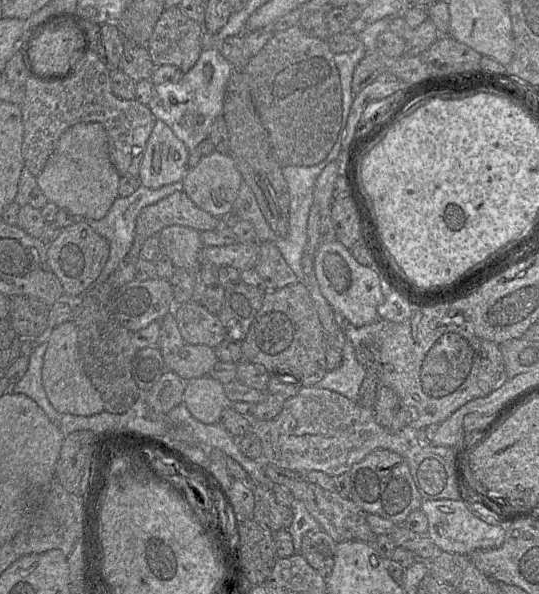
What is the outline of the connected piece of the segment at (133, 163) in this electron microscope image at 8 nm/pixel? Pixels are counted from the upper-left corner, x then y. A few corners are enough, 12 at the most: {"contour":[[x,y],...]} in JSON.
{"contour":[[93,46],[57,82],[29,77],[25,166],[38,176],[60,136],[103,124],[121,177],[139,177],[156,118],[112,91]]}

